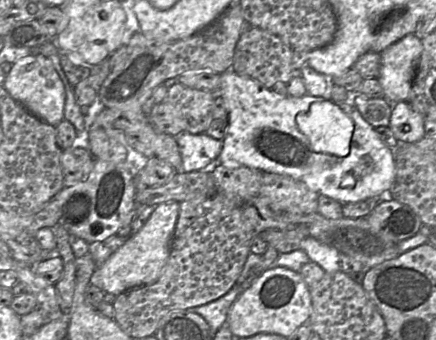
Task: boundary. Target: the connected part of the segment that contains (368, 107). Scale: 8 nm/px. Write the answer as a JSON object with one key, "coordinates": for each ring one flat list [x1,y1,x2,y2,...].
{"coordinates":[[347,91,342,99,336,98,335,100,355,106,364,120,373,128,389,127,390,125,393,104,395,103,389,102,385,98,368,98]]}

